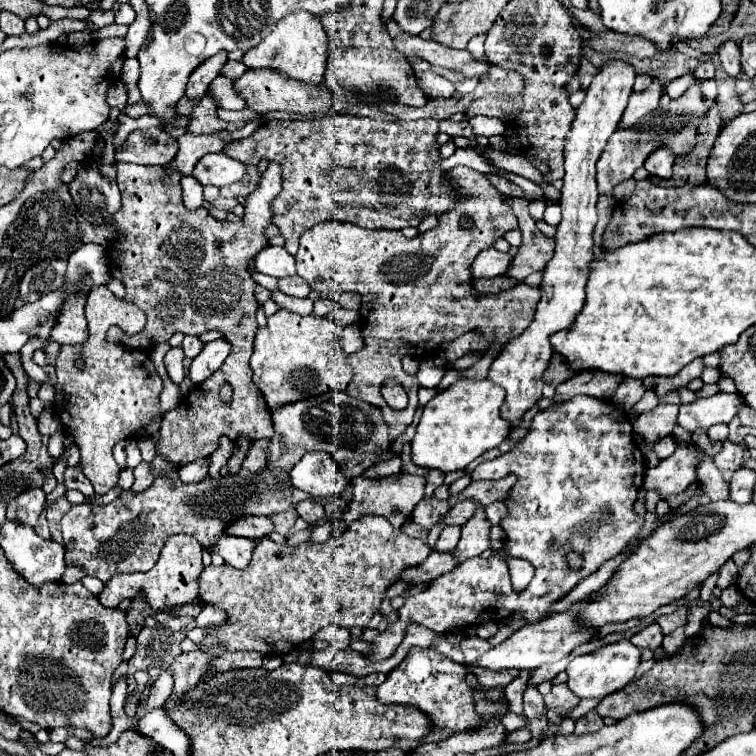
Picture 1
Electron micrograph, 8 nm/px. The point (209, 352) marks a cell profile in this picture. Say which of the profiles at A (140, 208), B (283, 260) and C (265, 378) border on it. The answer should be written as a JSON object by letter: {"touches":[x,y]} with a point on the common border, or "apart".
{"A":{"touches":[221,364]},"B":"apart","C":"apart"}

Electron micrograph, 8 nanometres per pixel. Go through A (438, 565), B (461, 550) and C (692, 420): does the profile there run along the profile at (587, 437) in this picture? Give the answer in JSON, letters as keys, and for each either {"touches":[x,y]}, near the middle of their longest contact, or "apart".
{"A":{"touches":[445,573]},"B":{"touches":[469,557]},"C":"apart"}

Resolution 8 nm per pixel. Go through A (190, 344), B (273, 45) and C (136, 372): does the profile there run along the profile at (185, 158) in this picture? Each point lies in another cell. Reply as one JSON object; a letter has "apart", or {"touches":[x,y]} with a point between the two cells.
{"A":"apart","B":"apart","C":"apart"}

